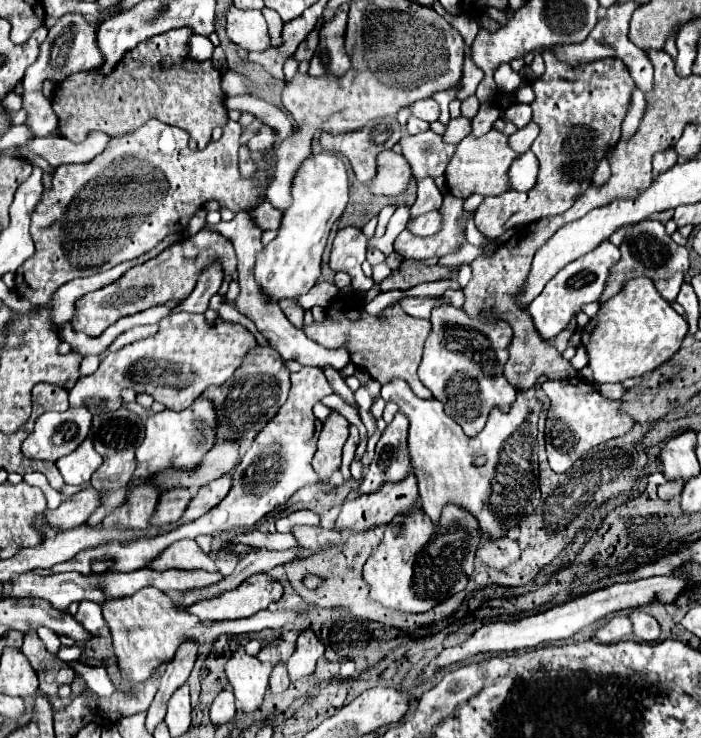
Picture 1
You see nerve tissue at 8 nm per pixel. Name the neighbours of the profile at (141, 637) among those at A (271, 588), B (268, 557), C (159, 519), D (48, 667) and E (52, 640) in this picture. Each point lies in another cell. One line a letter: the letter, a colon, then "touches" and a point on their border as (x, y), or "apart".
A: touches (222, 620)
B: touches (179, 609)
C: apart
D: apart
E: apart

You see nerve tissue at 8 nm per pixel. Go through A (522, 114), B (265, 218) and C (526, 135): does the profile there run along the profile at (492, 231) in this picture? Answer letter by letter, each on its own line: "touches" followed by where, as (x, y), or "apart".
A: touches (531, 111)
B: apart
C: touches (539, 132)

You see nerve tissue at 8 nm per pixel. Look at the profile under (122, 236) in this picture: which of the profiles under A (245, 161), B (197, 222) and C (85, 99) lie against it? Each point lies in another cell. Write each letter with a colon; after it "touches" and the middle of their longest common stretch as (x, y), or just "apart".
A: touches (238, 167)
B: touches (191, 218)
C: touches (166, 124)

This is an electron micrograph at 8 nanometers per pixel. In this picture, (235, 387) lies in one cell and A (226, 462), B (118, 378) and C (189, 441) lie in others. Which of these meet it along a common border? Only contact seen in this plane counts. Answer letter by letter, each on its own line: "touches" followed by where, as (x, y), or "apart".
A: touches (228, 440)
B: touches (232, 373)
C: touches (217, 414)

